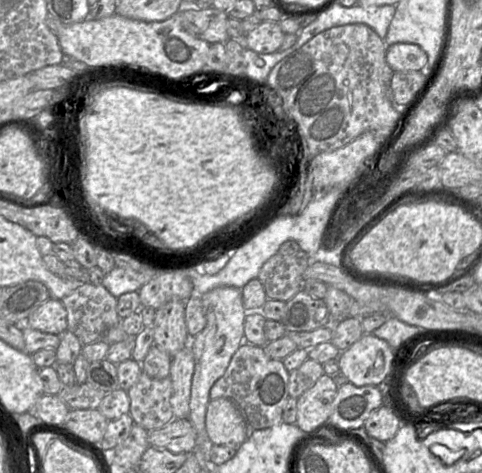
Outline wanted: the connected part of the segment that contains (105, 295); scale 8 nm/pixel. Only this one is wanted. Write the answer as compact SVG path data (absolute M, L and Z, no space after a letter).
M80 284L61 301L67 311L67 330L73 333L82 345L102 340L107 331L120 321L116 311L117 298L108 292L102 284Z

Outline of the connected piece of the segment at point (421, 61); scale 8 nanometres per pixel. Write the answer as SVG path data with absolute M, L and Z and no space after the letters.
M395 43L388 46L386 62L393 72L420 71L427 64L427 54L413 43Z

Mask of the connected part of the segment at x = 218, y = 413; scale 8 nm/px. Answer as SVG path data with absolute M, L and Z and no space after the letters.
M228 398L209 401L205 428L212 445L239 447L250 435L250 429L241 412Z

